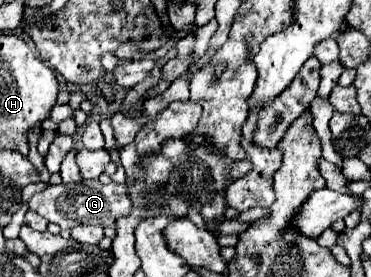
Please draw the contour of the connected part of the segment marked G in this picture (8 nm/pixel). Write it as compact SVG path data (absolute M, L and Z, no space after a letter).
M99 179L79 181L77 185L49 185L45 191L35 193L29 199L29 209L43 215L51 223L59 225L61 229L71 229L77 225L107 225L115 227L115 219L119 215L129 215L131 199L125 195L125 185L119 183L101 183Z

